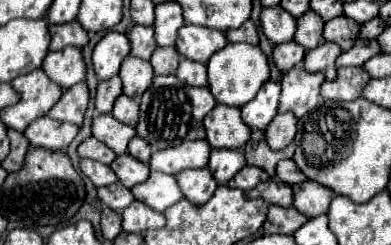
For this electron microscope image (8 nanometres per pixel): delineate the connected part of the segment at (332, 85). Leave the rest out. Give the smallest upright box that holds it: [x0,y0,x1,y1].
[320,68,370,100]

